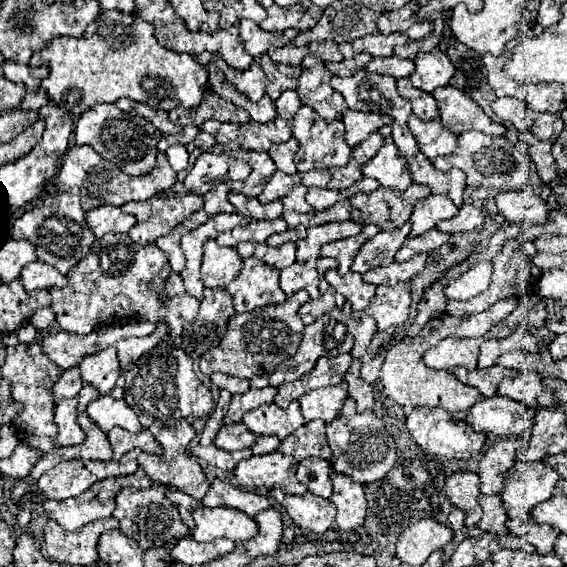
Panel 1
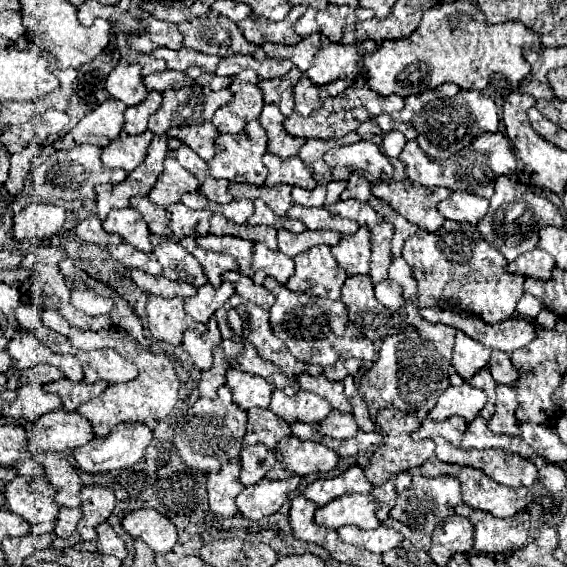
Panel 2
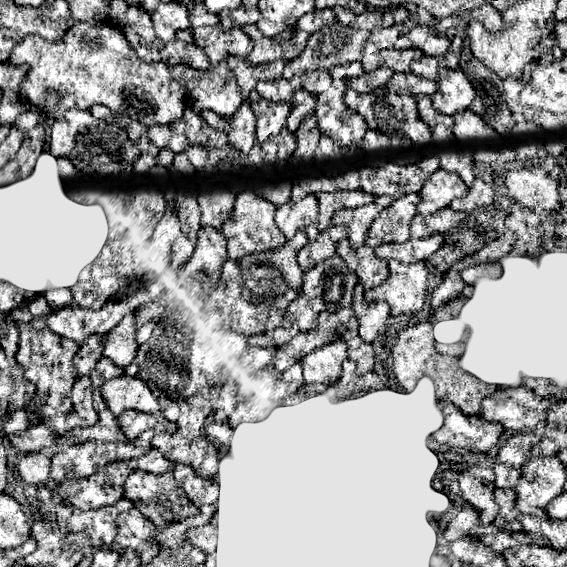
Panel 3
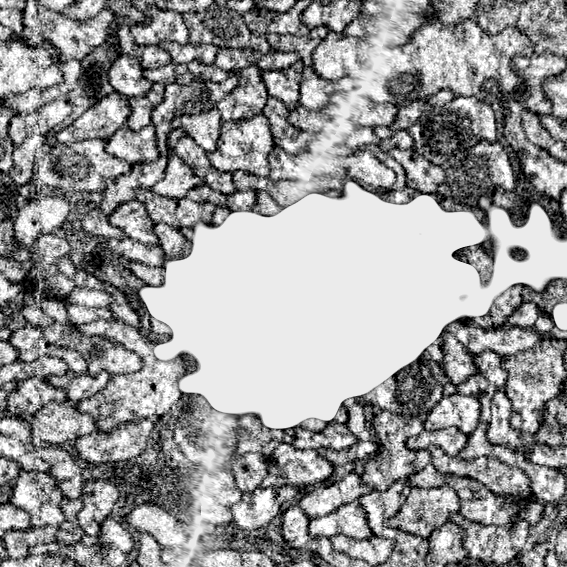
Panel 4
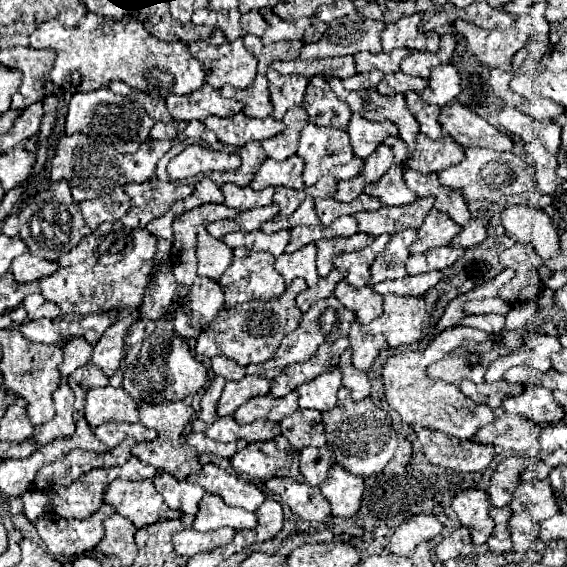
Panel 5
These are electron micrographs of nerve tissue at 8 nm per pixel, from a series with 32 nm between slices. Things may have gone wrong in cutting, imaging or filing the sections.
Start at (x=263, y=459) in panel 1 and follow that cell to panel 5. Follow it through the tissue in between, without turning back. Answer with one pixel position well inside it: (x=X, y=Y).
(x=277, y=459)

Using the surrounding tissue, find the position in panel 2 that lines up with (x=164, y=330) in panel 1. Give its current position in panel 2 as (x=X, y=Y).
(x=409, y=317)

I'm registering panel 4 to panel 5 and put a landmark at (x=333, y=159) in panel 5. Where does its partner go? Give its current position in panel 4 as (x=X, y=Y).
(x=236, y=151)

